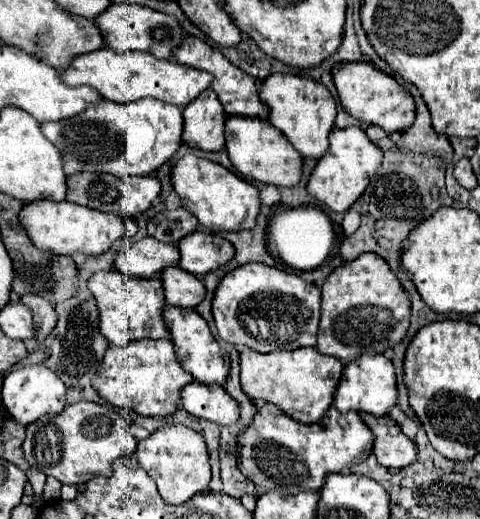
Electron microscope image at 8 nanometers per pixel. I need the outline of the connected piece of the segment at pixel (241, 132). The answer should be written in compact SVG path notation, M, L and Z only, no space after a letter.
M228 116L226 120L226 152L234 168L250 178L274 186L296 186L302 178L302 156L292 148L292 144L278 132L268 120L246 118L246 116Z

